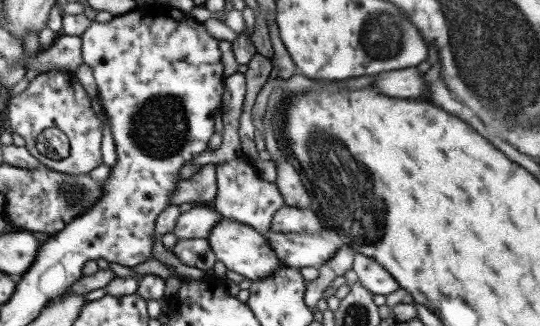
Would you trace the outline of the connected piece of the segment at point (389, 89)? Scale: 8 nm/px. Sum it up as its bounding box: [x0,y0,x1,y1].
[375,69,425,97]

